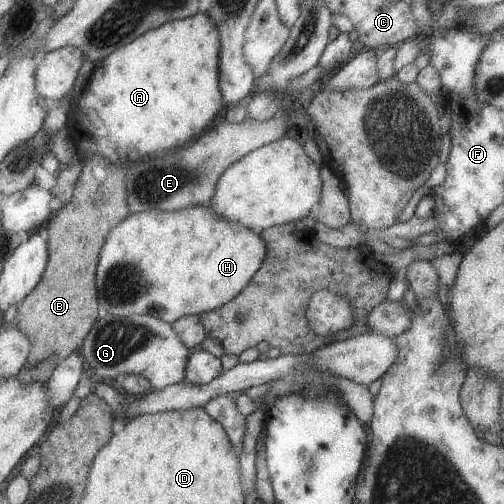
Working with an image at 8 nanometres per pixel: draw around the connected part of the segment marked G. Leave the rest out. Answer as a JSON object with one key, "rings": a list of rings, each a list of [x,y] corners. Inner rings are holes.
{"rings":[[[107,314],[96,318],[79,352],[93,380],[111,379],[111,383],[116,383],[120,377],[134,374],[146,378],[152,389],[157,390],[183,379],[188,361],[187,348],[177,338],[171,324],[141,314],[127,315],[127,318]]]}

